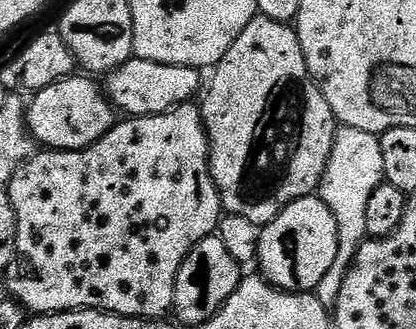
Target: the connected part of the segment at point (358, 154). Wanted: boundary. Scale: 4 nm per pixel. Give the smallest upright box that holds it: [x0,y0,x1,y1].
[316,126,386,308]

